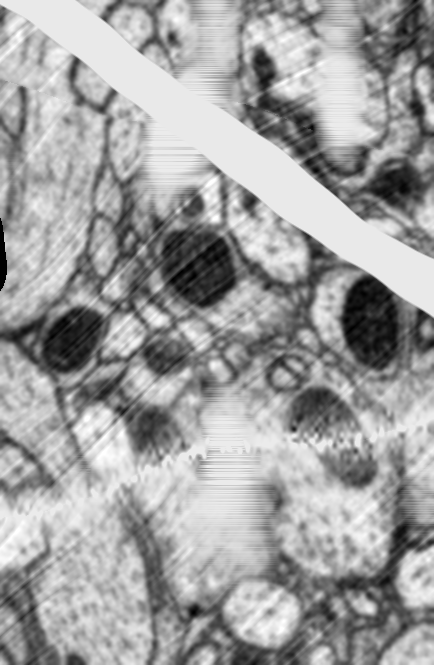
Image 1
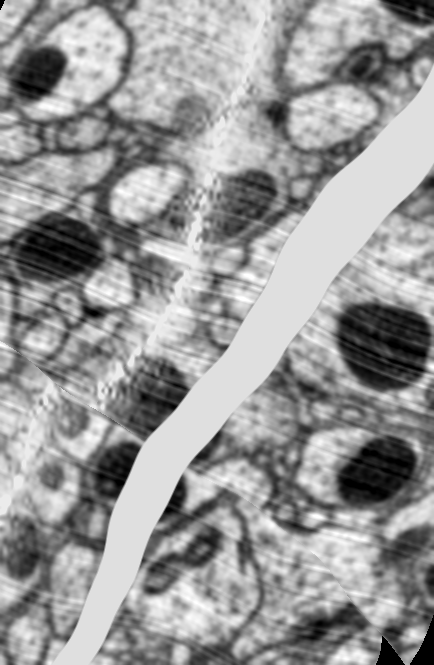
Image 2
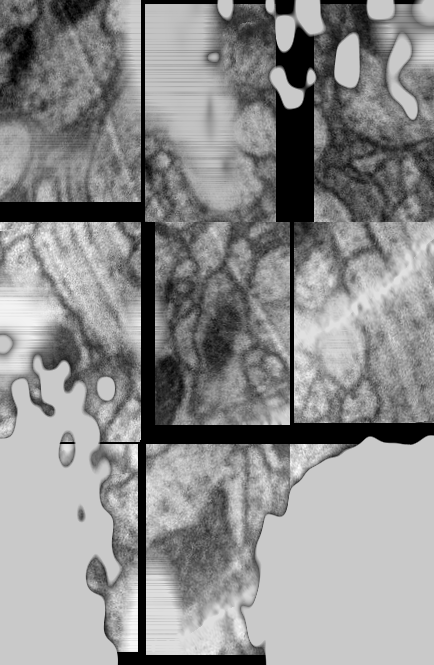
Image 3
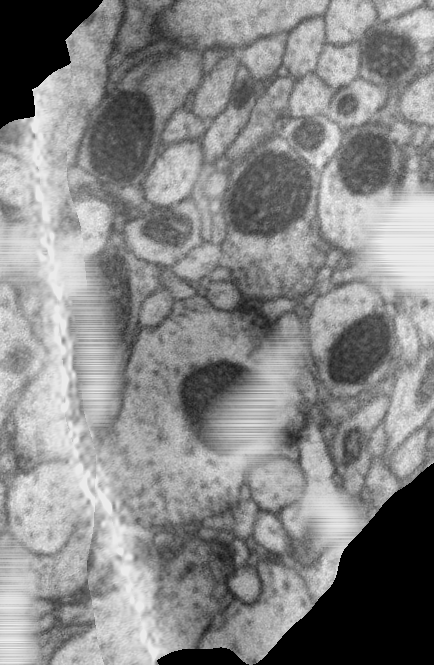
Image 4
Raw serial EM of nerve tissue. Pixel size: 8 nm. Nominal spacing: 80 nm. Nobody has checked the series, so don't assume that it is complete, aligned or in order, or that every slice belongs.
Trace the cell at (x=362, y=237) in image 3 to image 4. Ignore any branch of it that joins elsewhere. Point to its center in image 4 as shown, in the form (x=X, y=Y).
(x=390, y=3)

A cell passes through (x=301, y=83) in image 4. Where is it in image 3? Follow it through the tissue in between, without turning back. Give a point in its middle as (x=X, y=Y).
(x=301, y=369)

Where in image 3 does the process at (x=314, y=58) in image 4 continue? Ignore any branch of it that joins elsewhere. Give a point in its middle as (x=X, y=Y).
(x=341, y=358)

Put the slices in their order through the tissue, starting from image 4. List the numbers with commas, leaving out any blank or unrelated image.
4, 2, 1, 3

